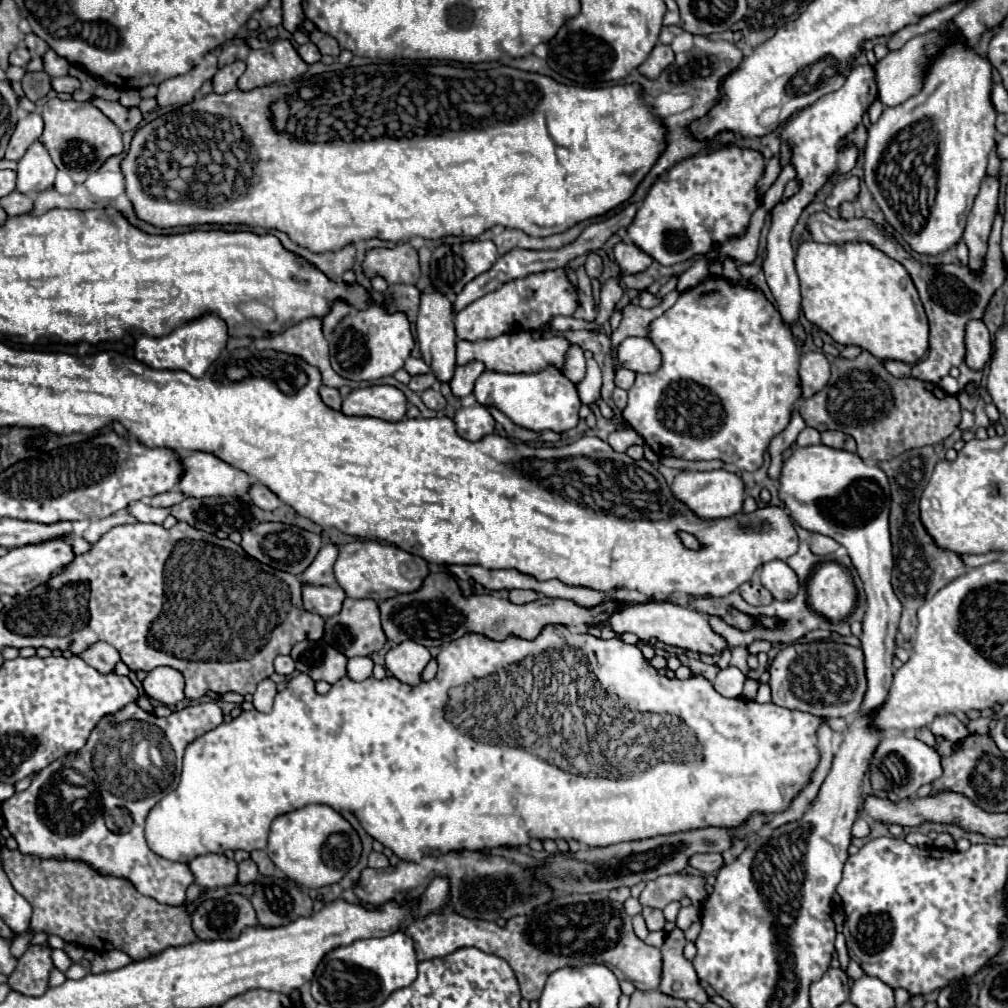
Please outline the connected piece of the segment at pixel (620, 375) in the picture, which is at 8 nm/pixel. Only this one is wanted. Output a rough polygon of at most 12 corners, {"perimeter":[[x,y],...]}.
{"perimeter":[[615,371],[615,385],[629,389],[635,381],[633,371]]}

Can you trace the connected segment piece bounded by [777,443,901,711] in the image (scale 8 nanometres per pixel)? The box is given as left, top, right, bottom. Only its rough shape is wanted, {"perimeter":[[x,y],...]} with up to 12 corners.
{"perimeter":[[799,447],[777,495],[833,537],[867,593],[861,647],[877,707],[893,681],[889,481],[857,453]]}

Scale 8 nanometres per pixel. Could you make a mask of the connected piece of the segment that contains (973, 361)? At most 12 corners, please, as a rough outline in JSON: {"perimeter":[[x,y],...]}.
{"perimeter":[[985,321],[965,325],[967,365],[983,369],[991,357]]}

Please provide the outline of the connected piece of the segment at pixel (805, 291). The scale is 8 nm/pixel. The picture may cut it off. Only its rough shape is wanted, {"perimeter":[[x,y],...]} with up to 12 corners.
{"perimeter":[[803,241],[805,317],[917,363],[929,323],[907,269],[869,243]]}

